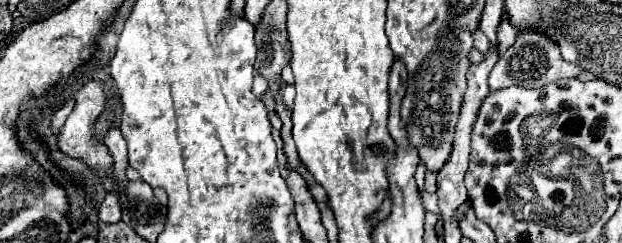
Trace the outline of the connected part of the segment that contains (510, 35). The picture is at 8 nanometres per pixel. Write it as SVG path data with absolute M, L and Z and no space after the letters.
M503 18L499 24L499 36L497 36L499 38L499 54L503 54L511 44L515 44L515 36L517 36L515 28L509 24L507 18Z

